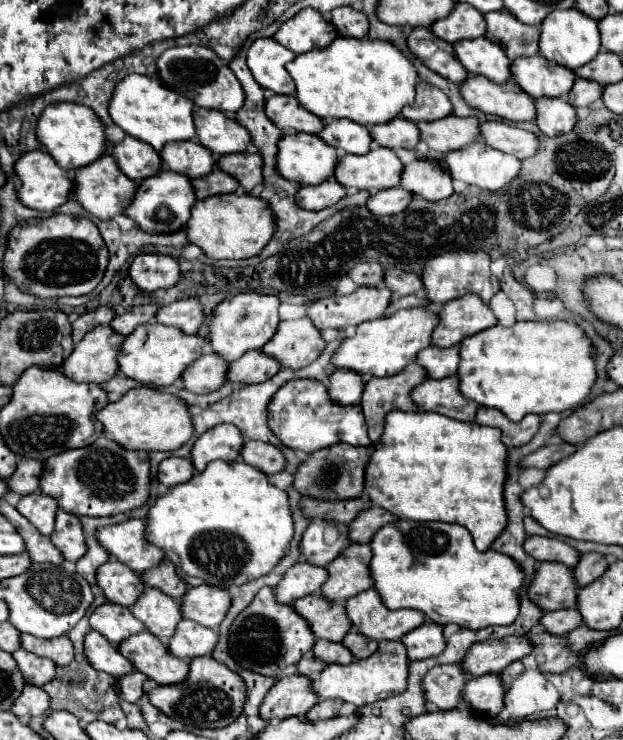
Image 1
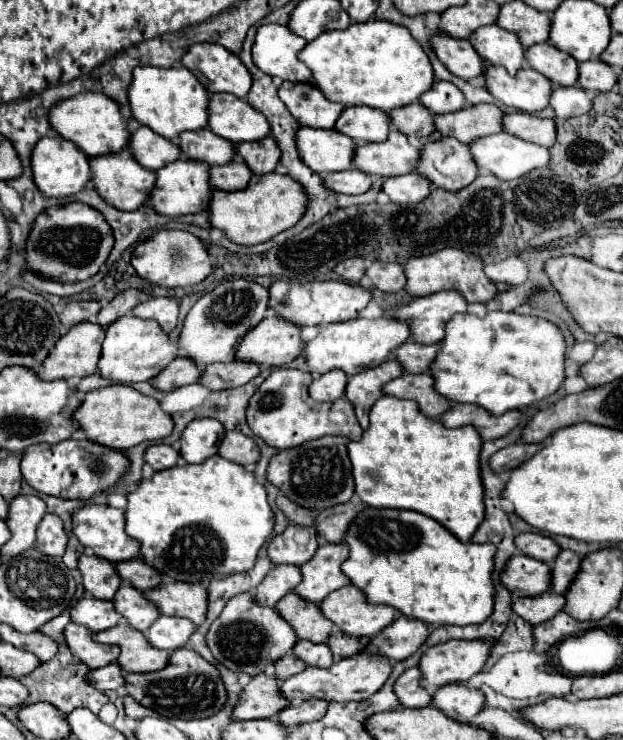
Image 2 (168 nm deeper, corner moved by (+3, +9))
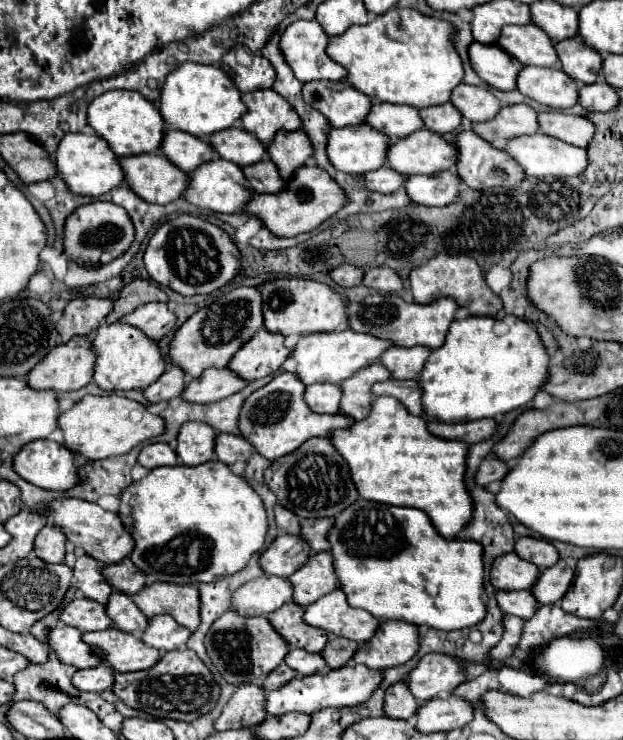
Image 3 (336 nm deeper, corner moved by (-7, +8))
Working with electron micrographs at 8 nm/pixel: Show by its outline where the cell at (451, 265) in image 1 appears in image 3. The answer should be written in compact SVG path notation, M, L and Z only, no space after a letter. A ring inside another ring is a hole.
M445 252L433 256L427 264L417 266L409 272L407 276L409 280L409 288L413 294L413 300L417 304L431 304L439 298L453 298L457 302L457 306L467 308L469 316L495 316L503 304L499 300L499 296L495 292L489 290L489 286L485 284L485 276L481 272L481 268L477 266L477 262L471 256L449 256Z

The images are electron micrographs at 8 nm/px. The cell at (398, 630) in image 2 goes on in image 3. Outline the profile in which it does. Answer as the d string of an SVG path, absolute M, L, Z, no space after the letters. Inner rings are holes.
M385 620L375 634L359 644L353 660L371 670L385 670L409 662L419 650L419 632L413 624Z

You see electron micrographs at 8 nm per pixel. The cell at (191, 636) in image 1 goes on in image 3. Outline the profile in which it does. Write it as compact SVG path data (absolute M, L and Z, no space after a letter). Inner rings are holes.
M155 616L149 618L147 628L141 632L141 640L159 650L159 652L169 652L169 650L179 650L187 644L191 632L183 628L181 624L175 624L171 616Z

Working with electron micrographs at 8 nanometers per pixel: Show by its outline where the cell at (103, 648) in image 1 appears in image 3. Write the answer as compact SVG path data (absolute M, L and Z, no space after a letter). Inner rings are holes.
M69 626L51 628L49 648L57 654L57 658L63 664L71 664L75 668L91 668L101 662L101 658L81 640L81 632L77 628Z

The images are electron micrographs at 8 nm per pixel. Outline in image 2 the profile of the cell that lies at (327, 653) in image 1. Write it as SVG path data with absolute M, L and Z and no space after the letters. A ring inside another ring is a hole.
M297 641L293 647L293 653L303 659L307 665L317 665L317 667L329 667L333 665L333 653L329 651L327 643L309 643L309 641Z

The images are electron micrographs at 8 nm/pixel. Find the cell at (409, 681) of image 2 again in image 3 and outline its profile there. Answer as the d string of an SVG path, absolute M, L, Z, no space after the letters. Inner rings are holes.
M403 682L387 688L385 700L383 700L383 716L395 718L395 720L407 720L415 716L417 708L419 708L417 700L411 696L411 692Z

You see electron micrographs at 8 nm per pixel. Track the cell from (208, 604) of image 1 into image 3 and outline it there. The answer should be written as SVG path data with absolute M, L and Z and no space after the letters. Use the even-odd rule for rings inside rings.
M153 582L131 596L137 608L147 616L171 614L181 626L195 632L199 626L199 590L195 586L179 586L167 582Z

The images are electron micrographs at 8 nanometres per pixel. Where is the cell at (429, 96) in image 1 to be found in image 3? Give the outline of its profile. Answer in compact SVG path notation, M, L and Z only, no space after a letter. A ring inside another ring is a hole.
M459 84L451 94L451 102L465 118L473 122L487 122L501 110L501 102L483 86Z

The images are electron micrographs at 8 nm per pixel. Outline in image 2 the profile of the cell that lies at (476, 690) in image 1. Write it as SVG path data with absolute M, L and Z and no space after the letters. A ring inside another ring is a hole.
M449 683L435 691L433 703L455 721L471 721L483 711L485 695L481 689L469 689L459 683Z

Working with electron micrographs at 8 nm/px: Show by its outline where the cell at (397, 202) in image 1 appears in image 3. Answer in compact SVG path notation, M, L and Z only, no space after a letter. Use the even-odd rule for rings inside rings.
M445 170L431 176L409 176L405 188L415 204L447 206L459 198L461 182L457 172Z

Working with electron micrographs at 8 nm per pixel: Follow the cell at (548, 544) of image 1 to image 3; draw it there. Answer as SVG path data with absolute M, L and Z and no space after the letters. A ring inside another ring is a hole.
M517 538L515 554L527 562L533 562L537 568L551 568L559 560L559 552L549 540L543 538Z

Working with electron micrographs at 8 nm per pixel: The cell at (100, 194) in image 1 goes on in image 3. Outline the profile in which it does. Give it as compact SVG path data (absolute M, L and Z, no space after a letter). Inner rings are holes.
M137 154L121 160L131 190L151 204L169 204L187 190L187 174L163 154Z

